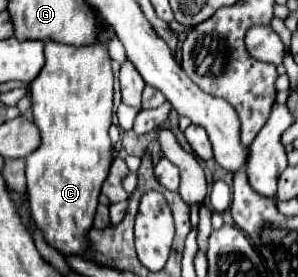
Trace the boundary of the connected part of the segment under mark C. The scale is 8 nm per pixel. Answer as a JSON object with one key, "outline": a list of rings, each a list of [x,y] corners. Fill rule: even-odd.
{"outline":[[[54,40],[44,44],[46,64],[36,80],[30,82],[30,100],[34,124],[40,130],[40,146],[26,158],[26,178],[28,178],[28,200],[36,224],[44,232],[46,242],[58,252],[72,256],[84,254],[88,248],[86,232],[92,228],[94,212],[98,206],[98,194],[110,170],[112,142],[108,130],[112,126],[112,66],[108,56],[108,46],[96,42],[92,46],[68,46]]]}

